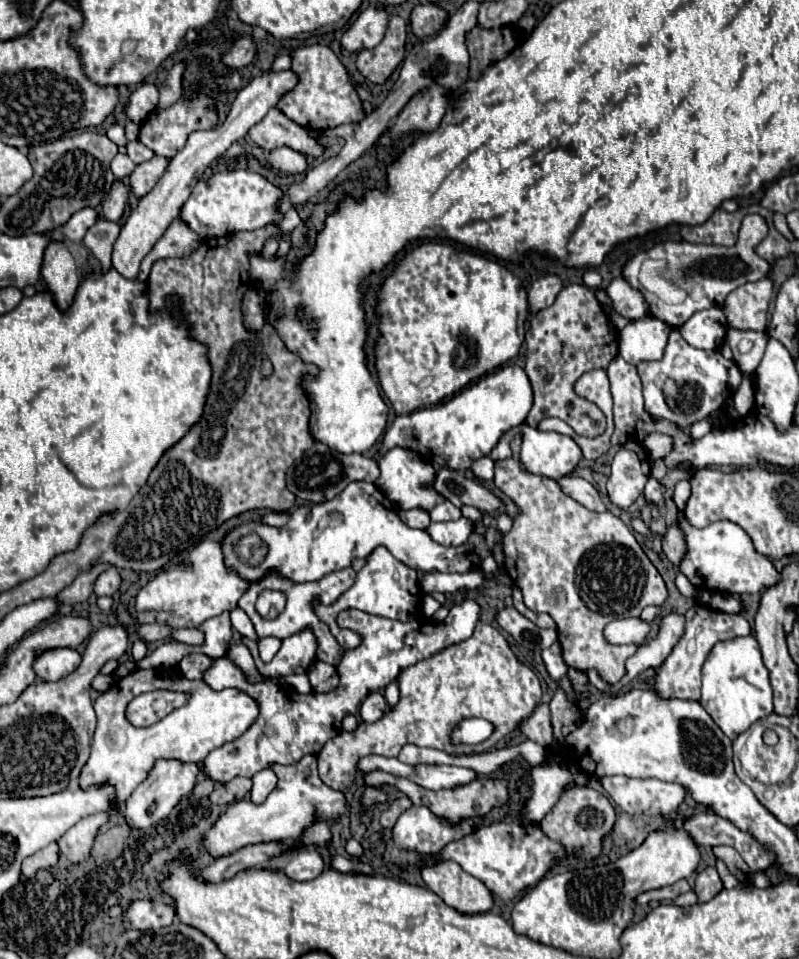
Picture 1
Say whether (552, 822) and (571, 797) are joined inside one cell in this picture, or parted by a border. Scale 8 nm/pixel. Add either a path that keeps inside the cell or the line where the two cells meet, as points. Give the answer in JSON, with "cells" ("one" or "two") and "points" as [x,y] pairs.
{"cells":"one","points":[[558,810]]}

